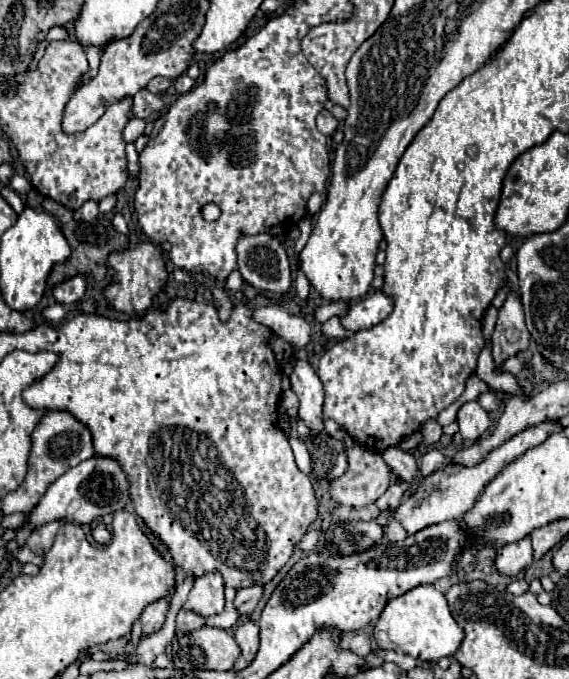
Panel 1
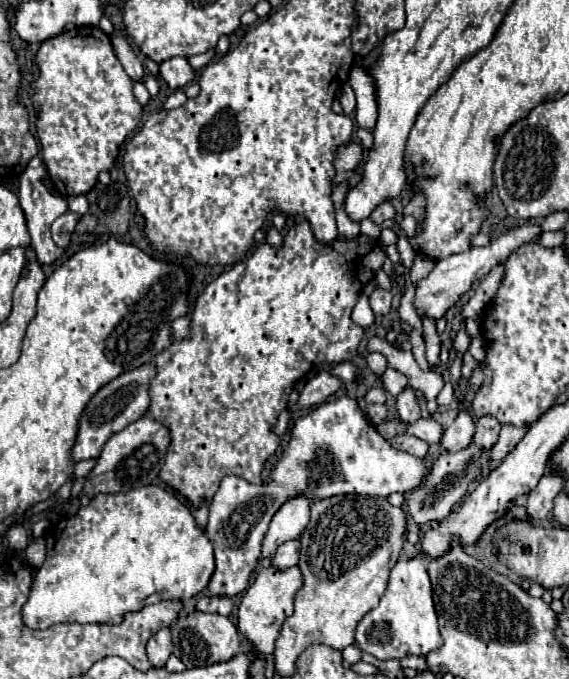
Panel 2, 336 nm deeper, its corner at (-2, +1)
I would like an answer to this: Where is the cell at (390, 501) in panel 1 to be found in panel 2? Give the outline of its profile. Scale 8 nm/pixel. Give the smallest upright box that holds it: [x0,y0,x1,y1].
[207,397,425,597]

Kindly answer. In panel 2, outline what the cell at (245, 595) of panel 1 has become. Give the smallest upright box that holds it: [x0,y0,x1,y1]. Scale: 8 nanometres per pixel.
[273,539,299,569]

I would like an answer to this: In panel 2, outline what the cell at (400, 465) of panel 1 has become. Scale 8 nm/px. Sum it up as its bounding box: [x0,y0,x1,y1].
[397,387,421,423]

